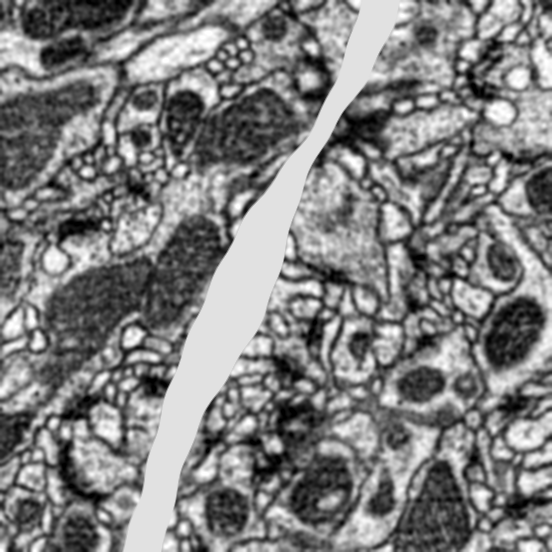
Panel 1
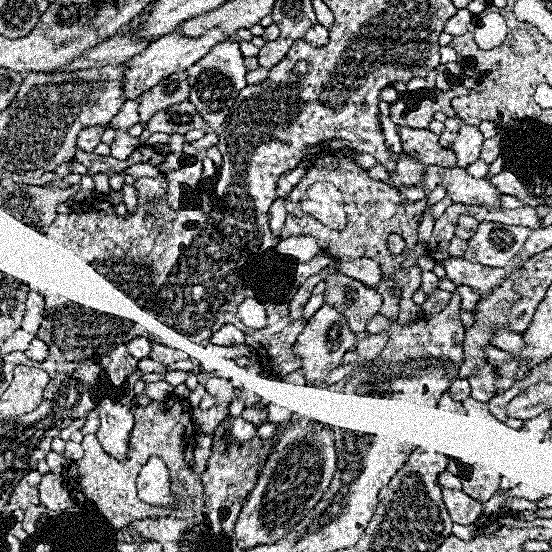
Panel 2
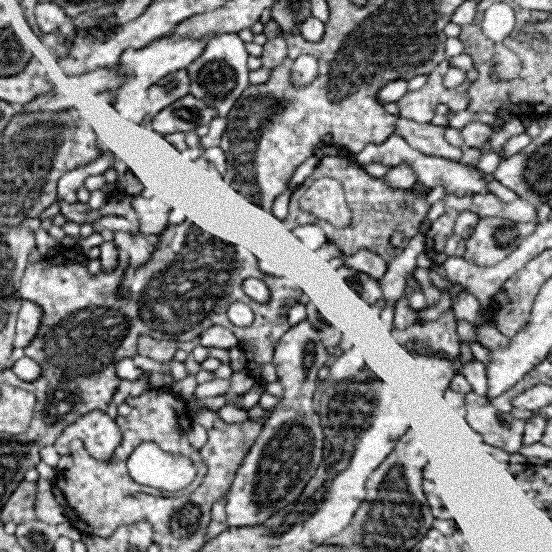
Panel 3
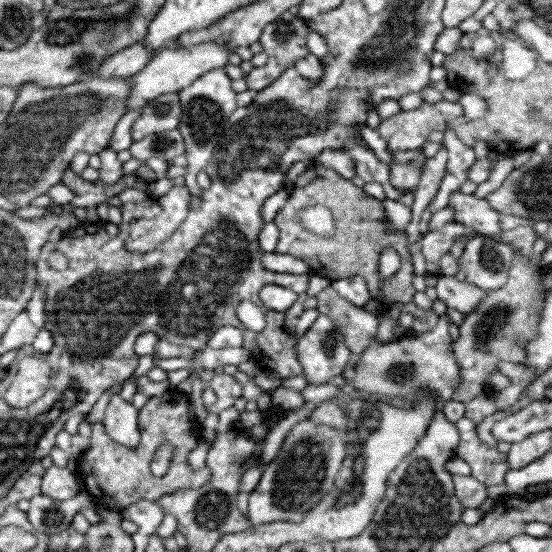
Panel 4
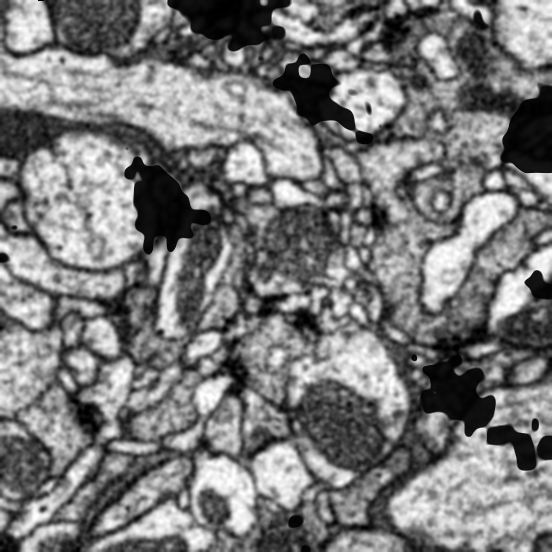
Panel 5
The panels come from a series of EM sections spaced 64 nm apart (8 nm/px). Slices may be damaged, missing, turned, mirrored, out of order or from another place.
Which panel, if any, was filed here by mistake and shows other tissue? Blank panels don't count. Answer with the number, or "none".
5

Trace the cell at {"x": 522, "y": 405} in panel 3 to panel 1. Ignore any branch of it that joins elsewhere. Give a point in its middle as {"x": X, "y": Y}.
{"x": 521, "y": 434}

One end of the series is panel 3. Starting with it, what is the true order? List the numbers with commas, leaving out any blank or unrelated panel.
3, 2, 4, 1

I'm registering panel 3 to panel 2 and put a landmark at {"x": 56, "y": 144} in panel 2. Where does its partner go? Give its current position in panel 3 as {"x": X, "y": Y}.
{"x": 37, "y": 189}

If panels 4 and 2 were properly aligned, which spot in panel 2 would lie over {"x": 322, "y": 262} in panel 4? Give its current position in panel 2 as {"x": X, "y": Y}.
{"x": 330, "y": 245}

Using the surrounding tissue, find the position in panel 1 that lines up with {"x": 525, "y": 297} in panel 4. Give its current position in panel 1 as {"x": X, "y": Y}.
{"x": 541, "y": 303}

